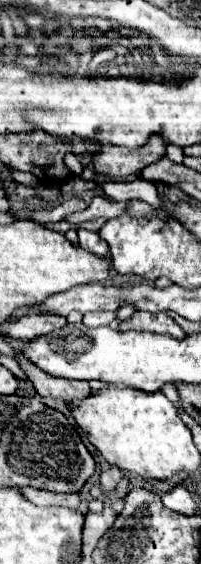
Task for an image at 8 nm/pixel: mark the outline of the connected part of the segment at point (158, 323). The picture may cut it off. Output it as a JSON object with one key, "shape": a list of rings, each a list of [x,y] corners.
{"shape":[[[135,312],[129,320],[123,320],[119,324],[119,330],[125,332],[127,328],[137,330],[137,332],[159,332],[159,334],[169,334],[173,338],[183,338],[185,332],[175,324],[173,318],[167,314],[151,314],[151,312]]]}

